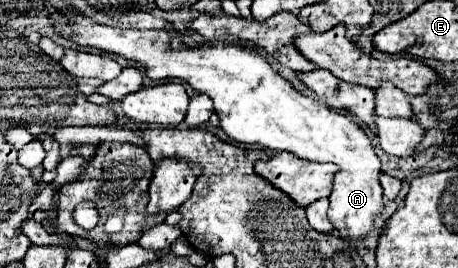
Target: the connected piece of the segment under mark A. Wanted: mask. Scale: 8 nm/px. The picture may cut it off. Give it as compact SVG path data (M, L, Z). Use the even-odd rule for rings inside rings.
M85 17L57 21L57 31L79 45L91 45L107 53L117 53L137 61L145 67L147 77L153 81L167 77L187 81L195 91L213 99L223 131L239 143L259 145L261 149L275 153L289 151L308 161L337 163L339 171L333 177L333 193L329 197L331 207L327 217L339 233L345 231L343 239L353 247L363 243L365 235L373 231L375 217L385 211L383 189L379 185L381 161L375 155L365 131L347 115L297 93L271 69L267 59L263 59L259 53L225 43L173 51L169 47L169 35L163 29L115 29Z

